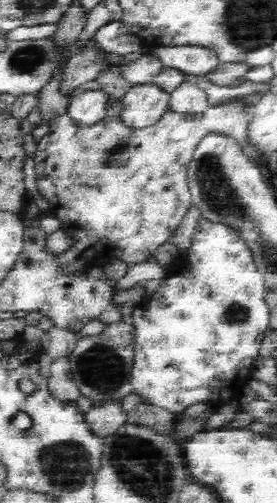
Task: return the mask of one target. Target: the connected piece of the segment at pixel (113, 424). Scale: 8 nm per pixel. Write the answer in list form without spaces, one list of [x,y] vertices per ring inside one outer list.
[[[118,401],[112,405],[93,405],[85,413],[85,426],[92,435],[105,438],[113,434],[121,425],[126,424],[126,414]]]

